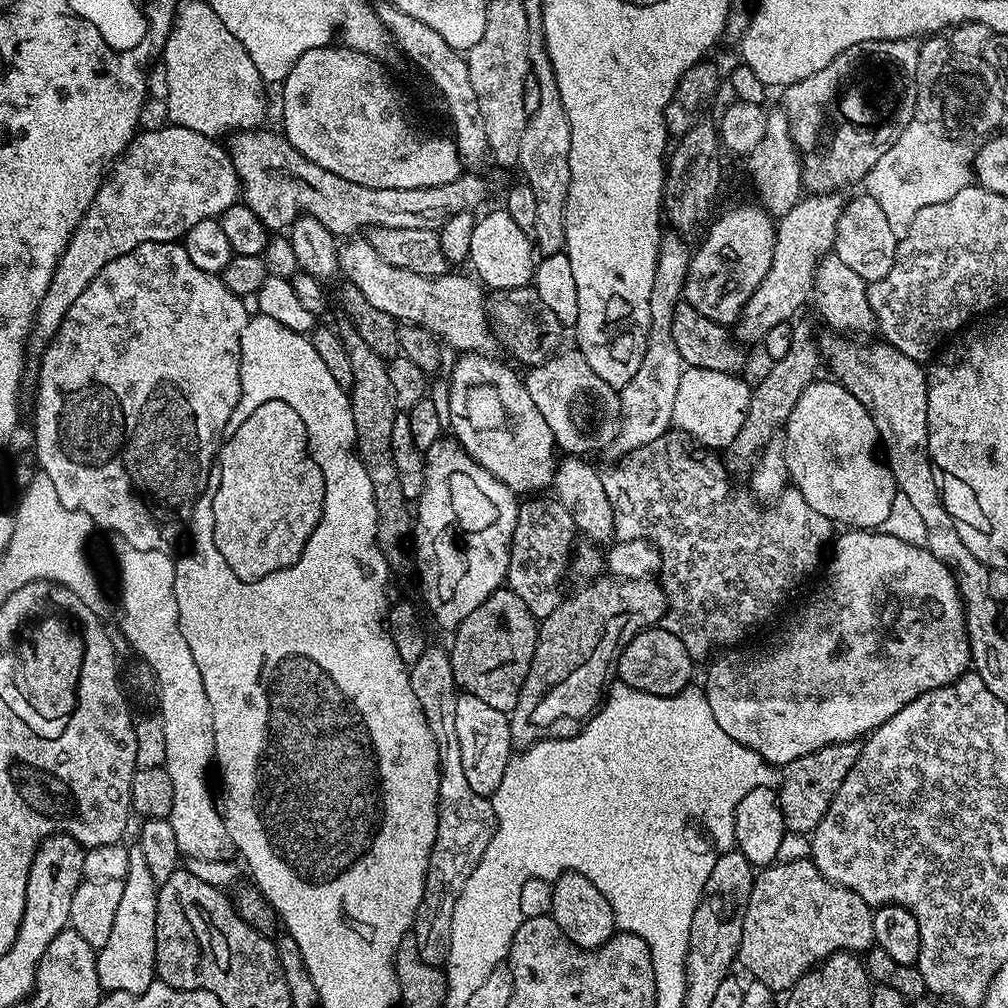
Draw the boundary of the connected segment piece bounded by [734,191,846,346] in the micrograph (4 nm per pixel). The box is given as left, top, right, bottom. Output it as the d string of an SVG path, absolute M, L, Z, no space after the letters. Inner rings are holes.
M839 191L805 195L775 221L776 241L770 270L766 270L766 278L762 278L758 290L750 294L750 302L746 302L734 325L734 336L739 343L745 346L759 345L773 326L778 326L778 322L791 321L807 300L809 303L820 257L822 253L831 253L836 243L838 222L846 203L845 197L840 196L843 195Z

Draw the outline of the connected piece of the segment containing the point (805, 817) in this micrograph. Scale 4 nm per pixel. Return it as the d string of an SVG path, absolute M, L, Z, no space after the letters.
M855 743L827 744L825 748L819 748L810 754L802 754L802 758L794 758L794 762L783 765L778 791L784 827L787 831L805 834L815 832L834 794L838 794L846 774L850 774L858 757L860 757L860 749Z

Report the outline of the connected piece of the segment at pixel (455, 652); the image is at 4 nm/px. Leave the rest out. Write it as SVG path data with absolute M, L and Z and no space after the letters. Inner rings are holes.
M501 586L466 622L462 622L456 629L450 647L452 658L452 669L456 679L456 687L460 692L469 692L474 694L474 698L482 698L489 706L494 706L494 710L502 710L511 714L514 706L518 706L518 694L522 694L522 686L526 682L526 674L530 670L530 662L534 658L534 646L536 645L536 634L538 631L538 621L536 617L526 610L526 602L518 598L512 589L507 586Z

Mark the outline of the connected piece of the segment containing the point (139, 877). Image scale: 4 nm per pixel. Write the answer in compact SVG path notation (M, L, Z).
M139 846L128 848L130 870L123 880L122 898L118 902L118 911L114 914L114 927L106 946L98 949L96 965L98 982L105 993L125 992L142 994L157 979L156 975L156 907L158 885L150 866L146 866L146 857Z

